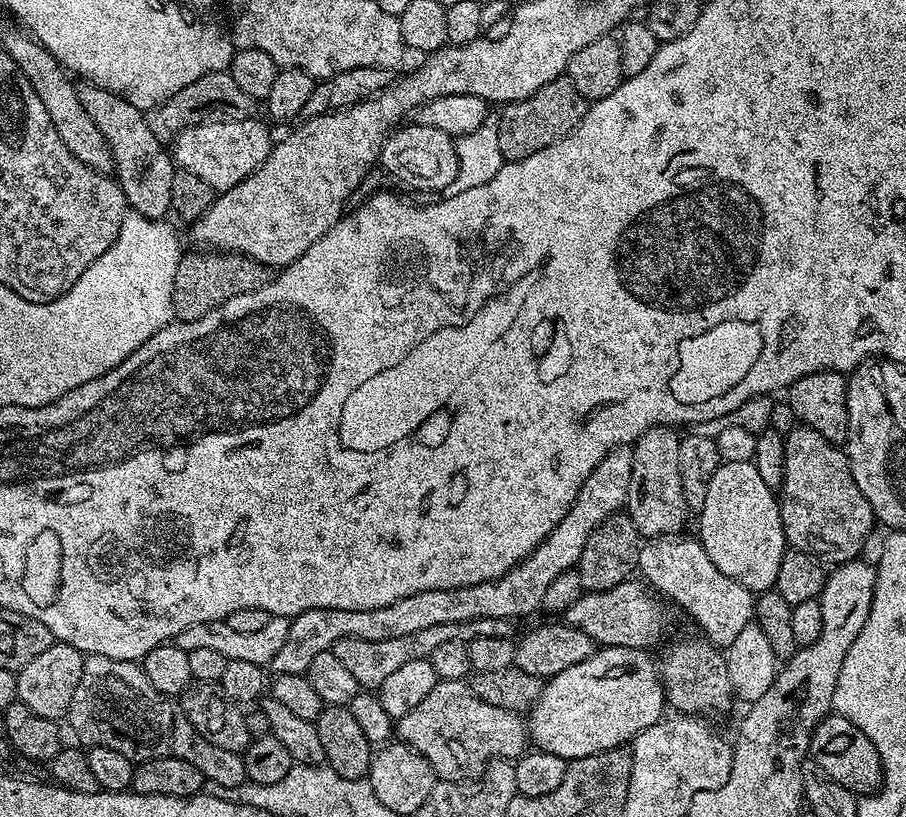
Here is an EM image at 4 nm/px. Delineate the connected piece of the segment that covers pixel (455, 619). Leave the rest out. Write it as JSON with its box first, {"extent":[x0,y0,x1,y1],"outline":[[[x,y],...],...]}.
{"extent":[270,446,634,676],"outline":[[[621,446],[610,450],[598,466],[594,466],[594,474],[582,482],[578,490],[578,498],[570,506],[570,510],[550,530],[546,537],[534,551],[527,556],[518,566],[514,566],[502,578],[482,582],[474,586],[462,586],[454,590],[422,590],[422,594],[410,594],[410,598],[398,598],[390,606],[379,608],[378,610],[306,610],[302,614],[291,617],[290,630],[286,633],[286,643],[278,649],[278,654],[274,654],[270,665],[271,671],[275,675],[298,674],[299,676],[307,673],[310,662],[318,658],[318,654],[330,652],[334,642],[342,638],[366,638],[366,642],[387,642],[389,638],[406,638],[406,634],[418,634],[419,632],[430,632],[435,624],[465,624],[471,620],[481,620],[482,618],[502,618],[513,622],[519,621],[519,616],[528,616],[531,612],[541,611],[540,603],[546,595],[546,589],[558,578],[558,574],[573,571],[577,567],[582,550],[586,547],[586,542],[590,539],[590,534],[598,529],[598,526],[605,522],[612,515],[619,513],[628,503],[628,491],[630,490],[630,470],[634,470],[634,458],[632,449],[628,446]]]}

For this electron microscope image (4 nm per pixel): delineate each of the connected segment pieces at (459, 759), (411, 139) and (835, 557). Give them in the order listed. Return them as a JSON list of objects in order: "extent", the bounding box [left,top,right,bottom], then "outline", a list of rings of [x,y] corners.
[{"extent":[415,680,530,784],"outline":[[[463,680],[437,682],[434,690],[418,702],[415,720],[415,750],[426,758],[426,762],[430,762],[437,781],[462,784],[466,780],[476,780],[490,761],[515,761],[524,755],[530,744],[528,725],[521,713],[482,702],[482,698],[478,698],[478,694],[474,694]]]},{"extent":[378,122,458,194],"outline":[[[409,122],[405,128],[397,127],[385,140],[378,164],[391,179],[393,176],[398,183],[416,192],[440,194],[458,175],[456,146],[457,141],[450,134],[434,129],[433,126]]]},{"extent":[778,426,874,562],"outline":[[[798,426],[786,433],[784,453],[786,464],[778,499],[787,547],[809,552],[824,562],[857,559],[872,532],[874,517],[870,502],[854,482],[847,451],[822,438],[818,430]]]}]

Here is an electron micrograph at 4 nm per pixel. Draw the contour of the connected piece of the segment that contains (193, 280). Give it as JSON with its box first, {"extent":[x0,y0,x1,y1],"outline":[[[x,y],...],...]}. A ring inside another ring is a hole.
{"extent":[172,250,274,321],"outline":[[[196,250],[181,255],[174,274],[174,294],[172,314],[177,321],[197,320],[202,314],[210,314],[222,302],[238,294],[250,294],[272,281],[274,272],[265,264],[244,256],[241,252],[221,252],[219,250]]]}

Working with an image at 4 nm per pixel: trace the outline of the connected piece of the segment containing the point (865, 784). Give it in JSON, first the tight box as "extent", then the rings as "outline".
{"extent":[808,714,884,798],"outline":[[[829,714],[824,721],[812,731],[812,741],[808,747],[810,759],[838,786],[846,786],[846,790],[856,793],[857,797],[863,798],[880,791],[880,784],[884,781],[882,762],[878,758],[878,750],[874,750],[874,742],[854,726],[845,716]]]}

